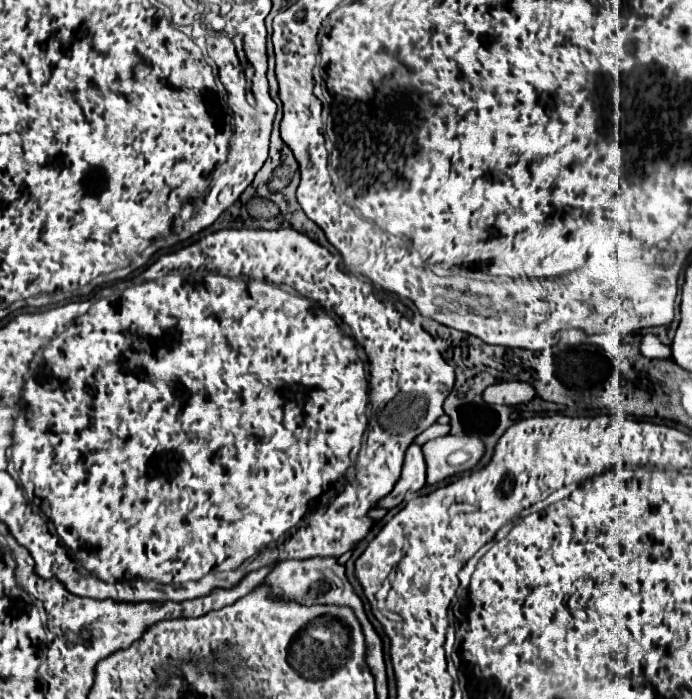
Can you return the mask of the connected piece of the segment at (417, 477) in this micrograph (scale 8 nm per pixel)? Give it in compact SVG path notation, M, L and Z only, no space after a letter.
M410 444L404 456L404 468L402 468L400 480L396 482L392 492L384 496L384 500L380 500L380 504L376 506L392 510L404 500L408 492L418 492L424 484L426 484L426 462L424 462L422 450L418 444Z

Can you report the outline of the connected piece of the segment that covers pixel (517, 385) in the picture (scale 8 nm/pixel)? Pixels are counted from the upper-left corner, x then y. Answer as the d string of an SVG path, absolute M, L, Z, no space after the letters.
M498 382L484 390L486 404L522 404L534 396L534 388L526 382Z

